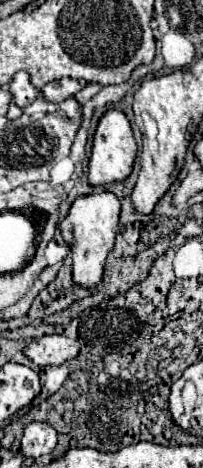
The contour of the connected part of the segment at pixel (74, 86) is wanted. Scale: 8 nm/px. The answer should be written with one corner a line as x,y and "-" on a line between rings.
61,79
61,81
51,81
47,83
41,93
47,101
53,101
53,103
59,103
59,101
65,101
67,97
73,97
75,93
79,93
83,89
83,85
75,79

